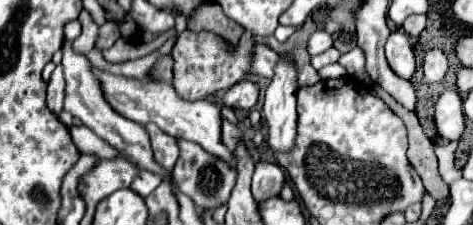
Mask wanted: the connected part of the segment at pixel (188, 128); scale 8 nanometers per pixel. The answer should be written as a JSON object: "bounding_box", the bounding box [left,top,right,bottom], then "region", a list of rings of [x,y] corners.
{"bounding_box":[91,68,235,166],"region":[[[91,68],[93,76],[99,80],[101,90],[105,94],[105,100],[109,102],[111,108],[115,108],[117,114],[139,122],[139,124],[157,124],[163,132],[167,132],[169,136],[175,138],[183,138],[183,140],[191,140],[197,142],[199,146],[203,146],[207,152],[227,160],[229,164],[235,166],[235,156],[221,144],[221,110],[217,104],[209,102],[209,100],[197,100],[197,102],[189,102],[183,100],[171,82],[155,82],[155,80],[137,80],[137,78],[127,78],[127,76],[115,76],[107,70],[101,68]]]}

